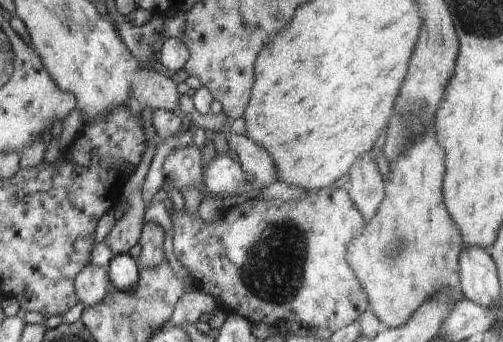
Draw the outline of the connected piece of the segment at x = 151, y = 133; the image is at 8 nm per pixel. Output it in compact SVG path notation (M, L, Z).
M146 107L140 109L143 128L145 129L145 136L147 137L147 146L145 147L145 152L143 154L143 158L141 158L141 162L137 164L134 172L129 174L129 177L124 181L122 198L119 202L119 204L122 202L122 208L125 209L123 216L119 218L119 220L115 221L111 231L104 238L104 241L107 241L107 244L113 251L114 256L118 254L127 254L129 250L131 250L131 248L140 241L142 228L145 223L143 218L147 206L143 202L141 189L153 156L155 155L156 148L156 127L153 126L153 122L151 120L152 110L153 109Z

